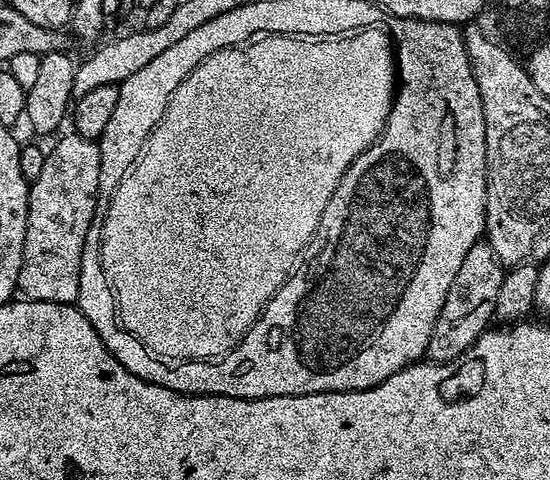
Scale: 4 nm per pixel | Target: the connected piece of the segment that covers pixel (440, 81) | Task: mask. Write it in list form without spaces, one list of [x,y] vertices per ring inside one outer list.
[[[388,16],[386,31],[392,37],[396,70],[398,73],[398,87],[394,92],[392,109],[388,120],[384,123],[384,130],[380,137],[342,174],[330,202],[326,202],[326,210],[322,210],[322,218],[318,222],[318,230],[312,235],[311,242],[304,249],[293,273],[287,282],[272,296],[263,312],[254,322],[252,329],[242,338],[242,342],[234,350],[230,350],[219,360],[181,360],[168,363],[161,357],[153,356],[147,348],[134,338],[120,325],[120,318],[116,314],[116,299],[110,282],[106,282],[106,274],[102,270],[100,257],[100,234],[93,230],[86,234],[86,242],[82,246],[82,266],[78,274],[78,298],[75,307],[94,326],[94,334],[102,338],[106,350],[130,370],[138,378],[151,384],[161,384],[170,390],[180,392],[184,396],[225,396],[226,398],[242,398],[243,400],[261,400],[275,396],[305,396],[319,392],[353,392],[366,390],[386,382],[390,374],[398,374],[398,370],[409,368],[417,363],[427,353],[430,334],[434,330],[434,322],[438,322],[438,314],[442,310],[442,302],[446,302],[446,293],[462,266],[462,258],[485,235],[484,211],[486,210],[486,122],[482,114],[483,98],[478,94],[478,82],[474,82],[474,74],[470,66],[470,58],[466,54],[464,33],[455,24],[439,24],[429,20],[415,20],[414,18],[398,18]]]

